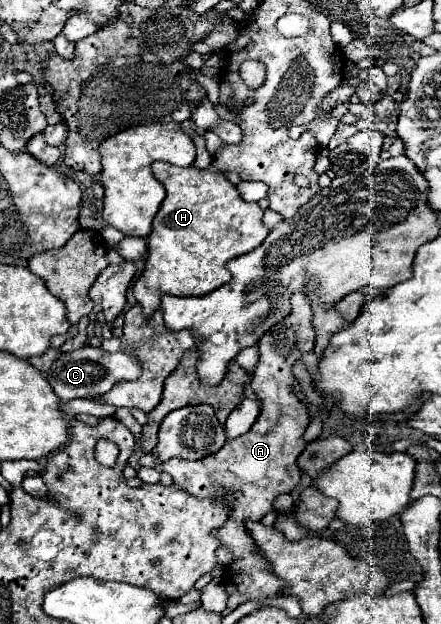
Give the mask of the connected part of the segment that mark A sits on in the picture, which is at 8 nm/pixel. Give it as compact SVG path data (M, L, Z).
M295 292L291 296L291 312L261 336L257 344L259 362L251 378L251 388L261 402L261 414L247 434L227 440L219 452L207 458L171 458L169 462L161 464L161 470L173 476L175 486L199 498L215 498L217 502L227 502L231 506L227 522L219 530L215 530L215 536L221 540L221 546L235 550L237 556L237 562L223 570L223 586L229 590L229 608L237 608L247 600L283 594L283 582L279 582L279 578L267 572L267 562L263 562L259 554L251 554L251 538L247 538L243 522L247 518L261 520L273 510L273 500L279 494L287 494L299 484L301 472L297 468L297 456L307 444L303 440L303 432L309 424L309 414L305 404L297 400L291 388L291 384L295 382L291 366L315 346L315 330L311 318L313 314L307 294Z

